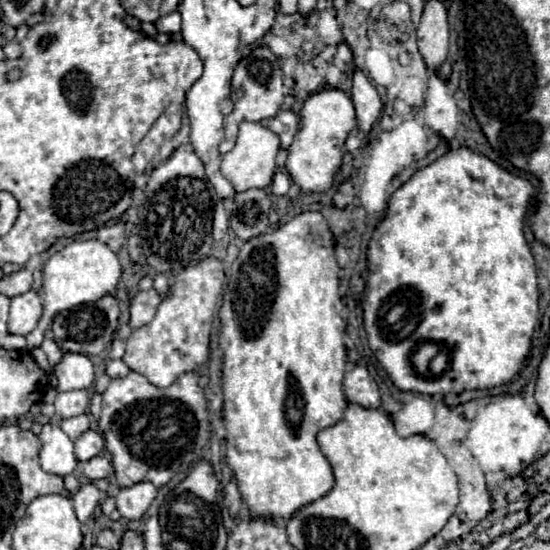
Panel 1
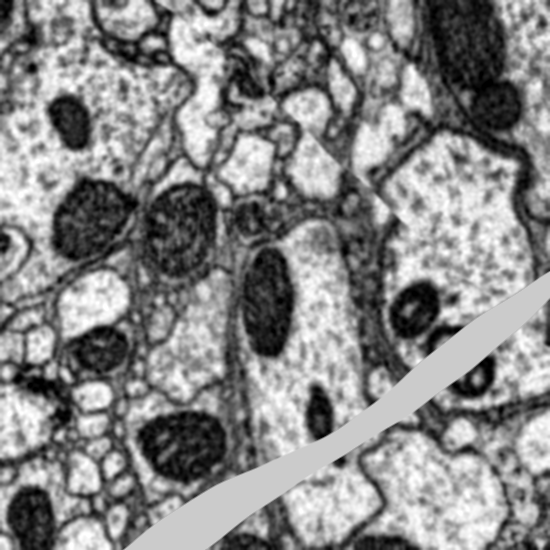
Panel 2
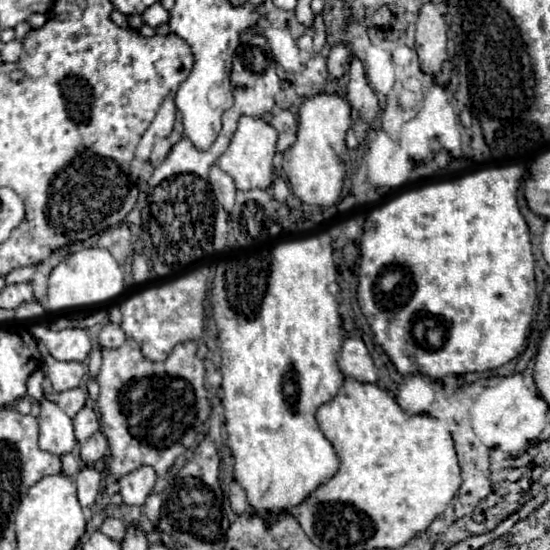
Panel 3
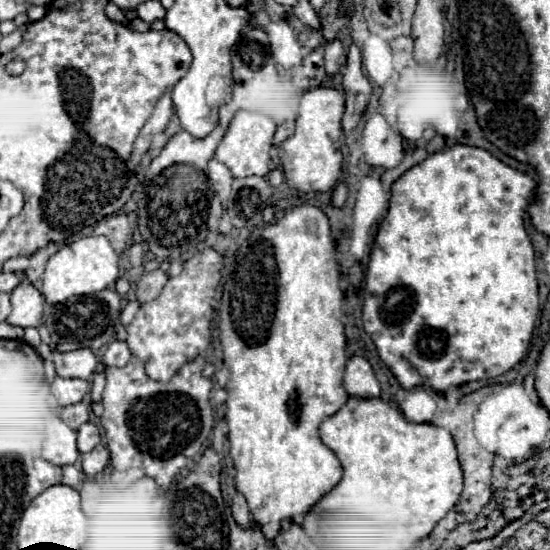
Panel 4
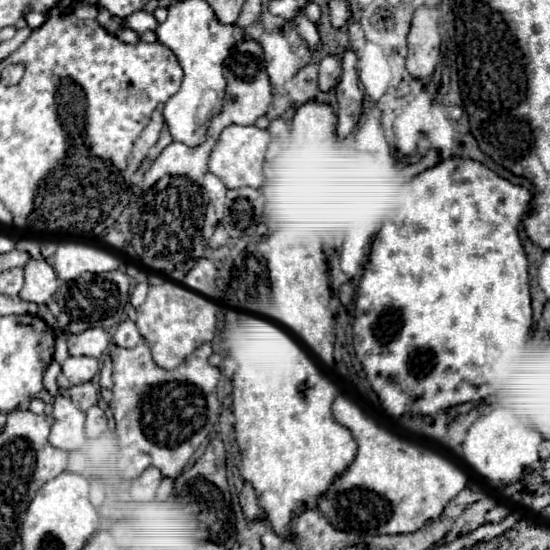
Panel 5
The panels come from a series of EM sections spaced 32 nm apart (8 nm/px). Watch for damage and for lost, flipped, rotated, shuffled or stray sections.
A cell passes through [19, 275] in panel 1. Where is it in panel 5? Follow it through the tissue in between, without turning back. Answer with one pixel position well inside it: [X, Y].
[16, 258]

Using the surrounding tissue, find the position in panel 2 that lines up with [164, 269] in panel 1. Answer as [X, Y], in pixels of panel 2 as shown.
[173, 285]

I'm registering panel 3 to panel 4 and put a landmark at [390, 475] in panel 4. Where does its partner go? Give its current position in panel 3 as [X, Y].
[388, 468]

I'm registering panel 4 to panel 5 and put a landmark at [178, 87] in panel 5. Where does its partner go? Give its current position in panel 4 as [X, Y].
[186, 73]

